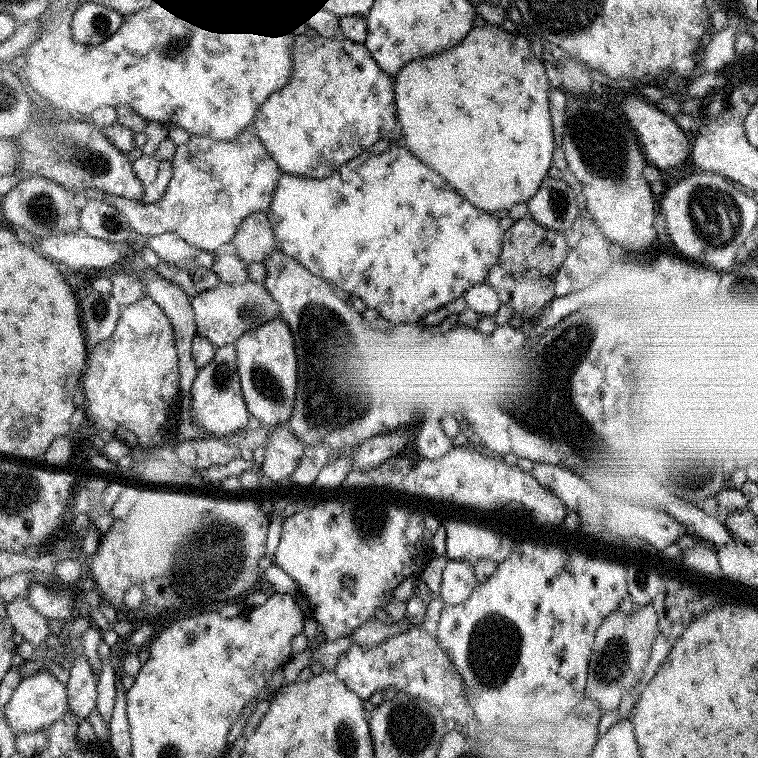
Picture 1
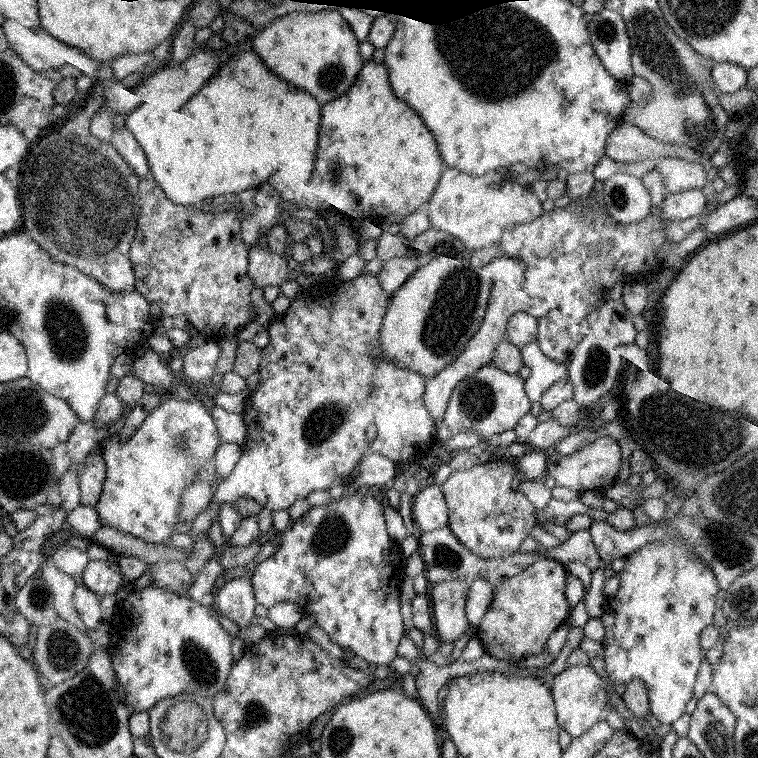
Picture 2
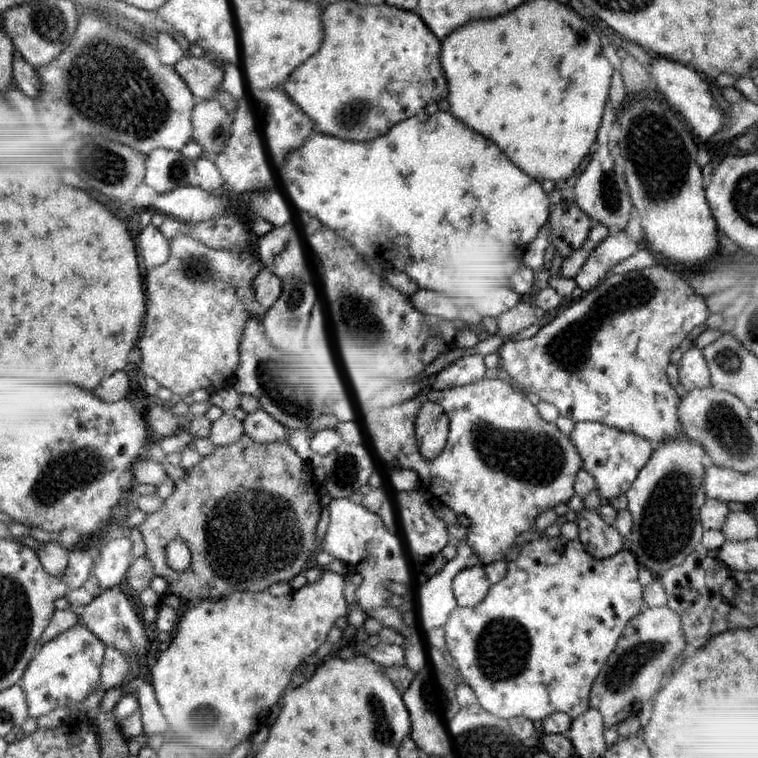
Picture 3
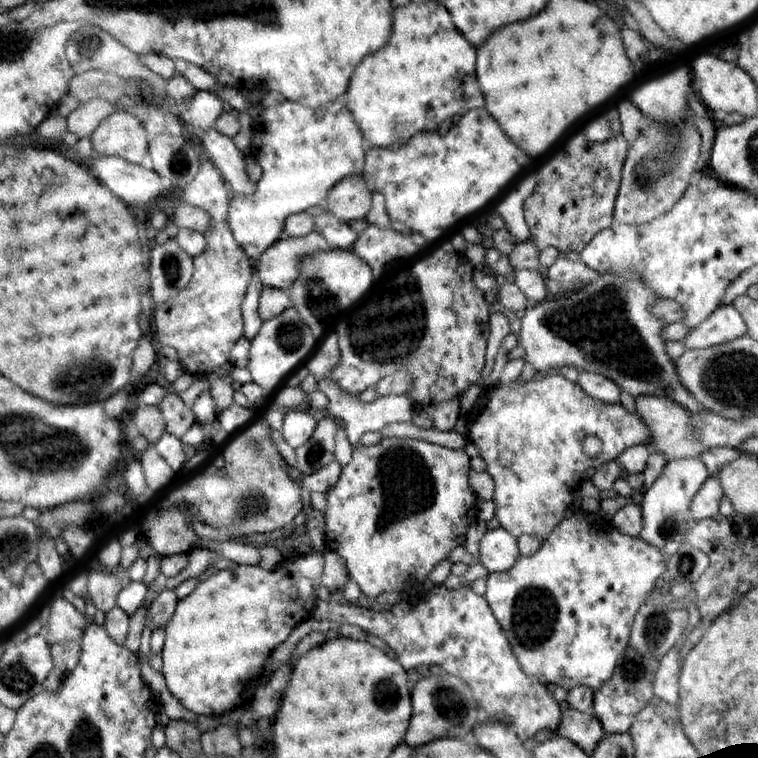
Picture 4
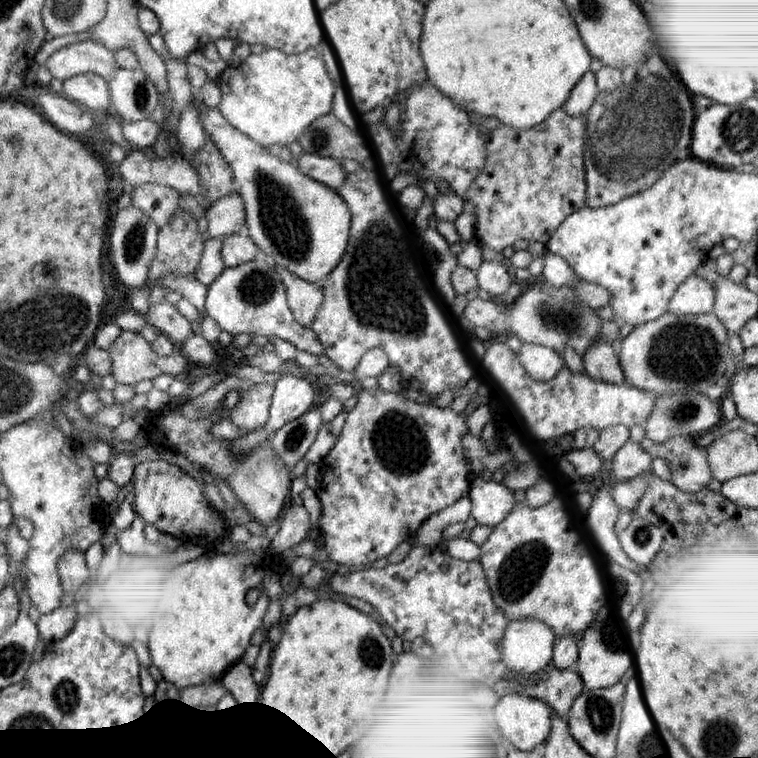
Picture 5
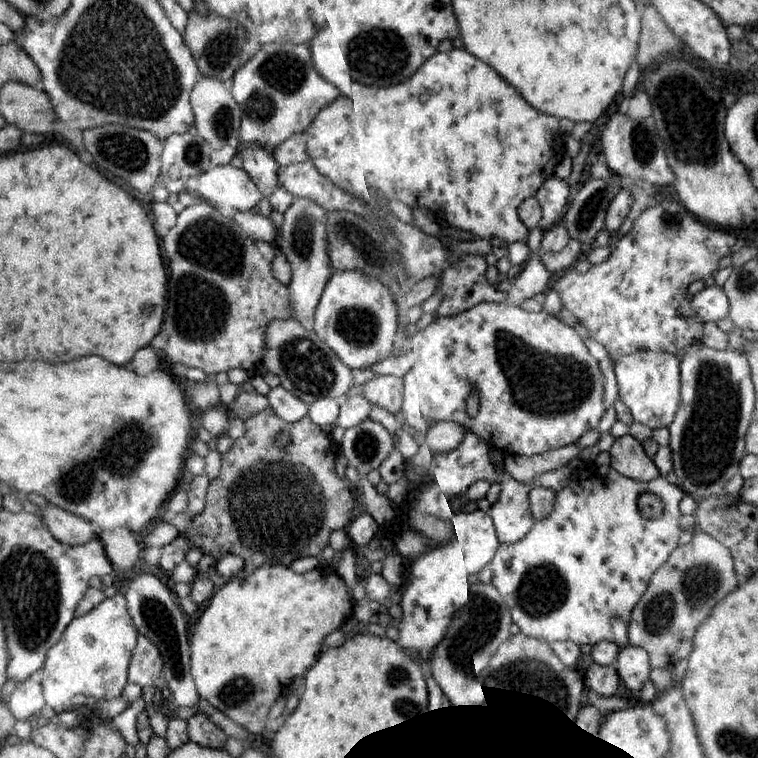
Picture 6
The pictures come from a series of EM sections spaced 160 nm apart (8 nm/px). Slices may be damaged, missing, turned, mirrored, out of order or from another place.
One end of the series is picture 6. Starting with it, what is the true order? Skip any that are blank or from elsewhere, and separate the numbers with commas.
6, 3, 1, 4, 5, 2

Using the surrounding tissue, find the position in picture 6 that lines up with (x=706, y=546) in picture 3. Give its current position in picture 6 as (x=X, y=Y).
(x=742, y=476)

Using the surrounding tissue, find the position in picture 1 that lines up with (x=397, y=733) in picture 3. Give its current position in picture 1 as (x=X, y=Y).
(x=360, y=756)

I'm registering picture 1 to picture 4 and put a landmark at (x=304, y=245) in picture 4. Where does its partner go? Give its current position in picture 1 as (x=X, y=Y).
(x=229, y=295)

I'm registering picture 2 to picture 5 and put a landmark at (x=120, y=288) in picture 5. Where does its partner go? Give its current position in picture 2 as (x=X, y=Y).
(x=607, y=393)

